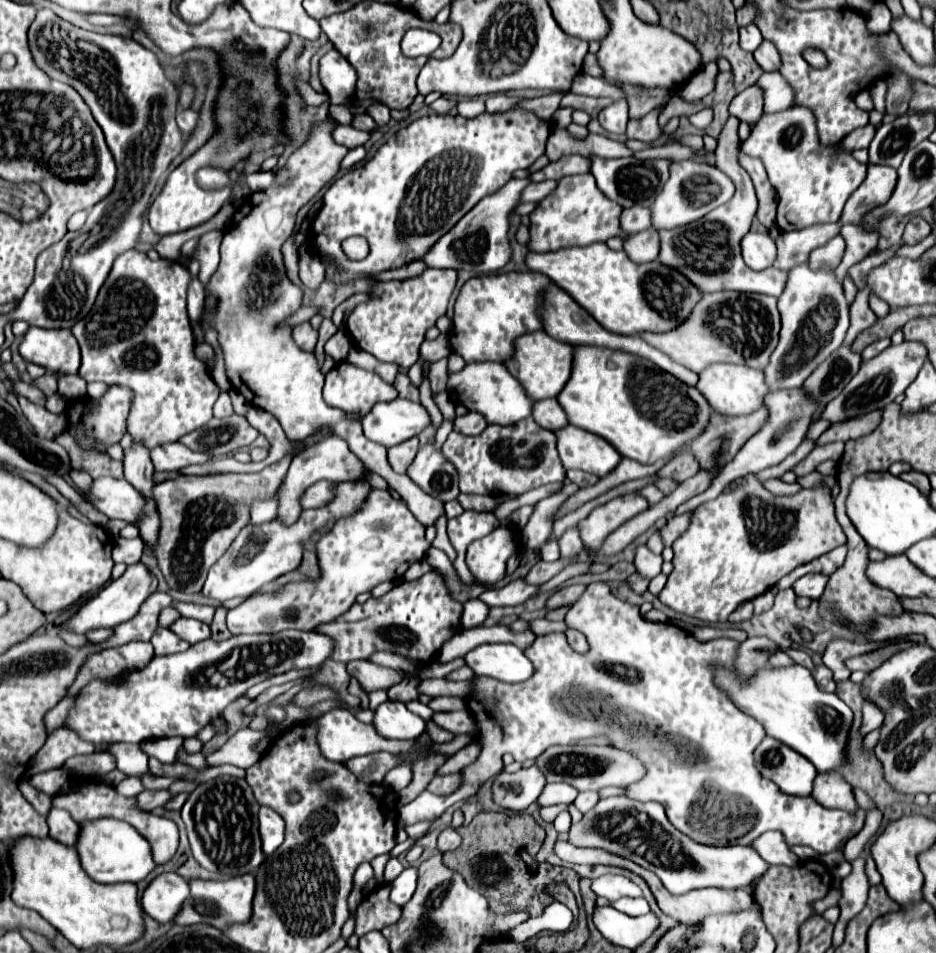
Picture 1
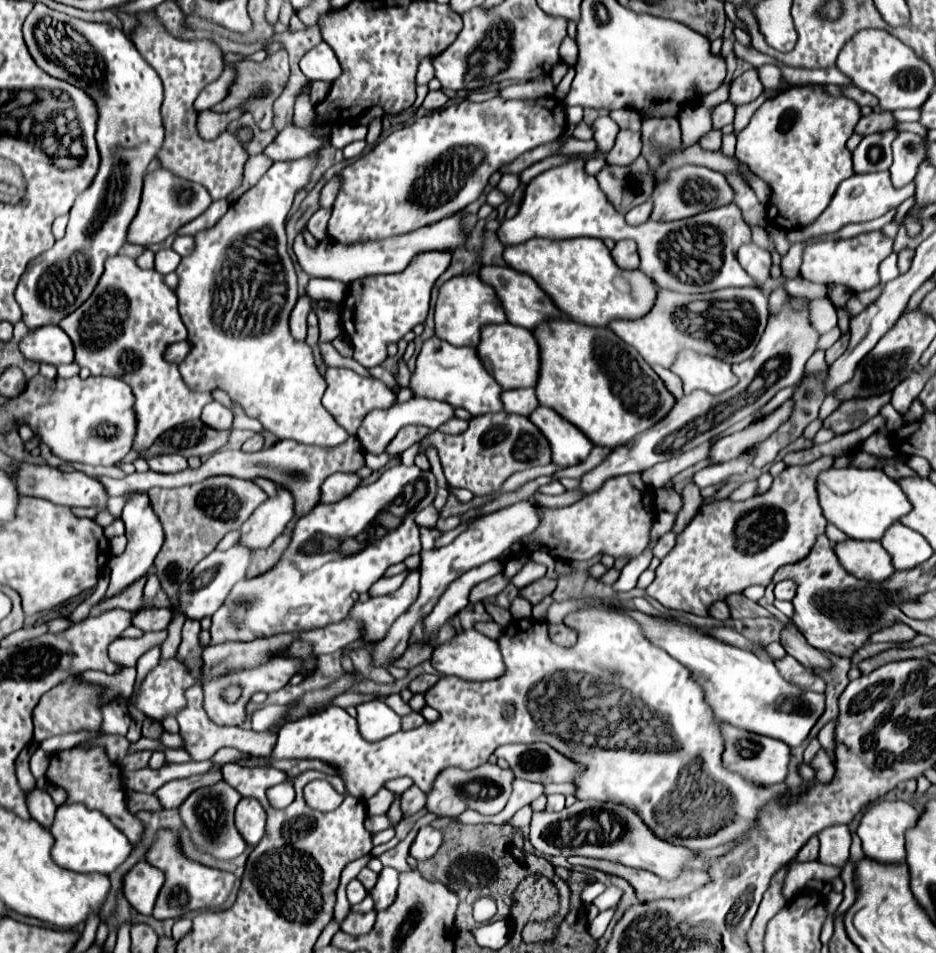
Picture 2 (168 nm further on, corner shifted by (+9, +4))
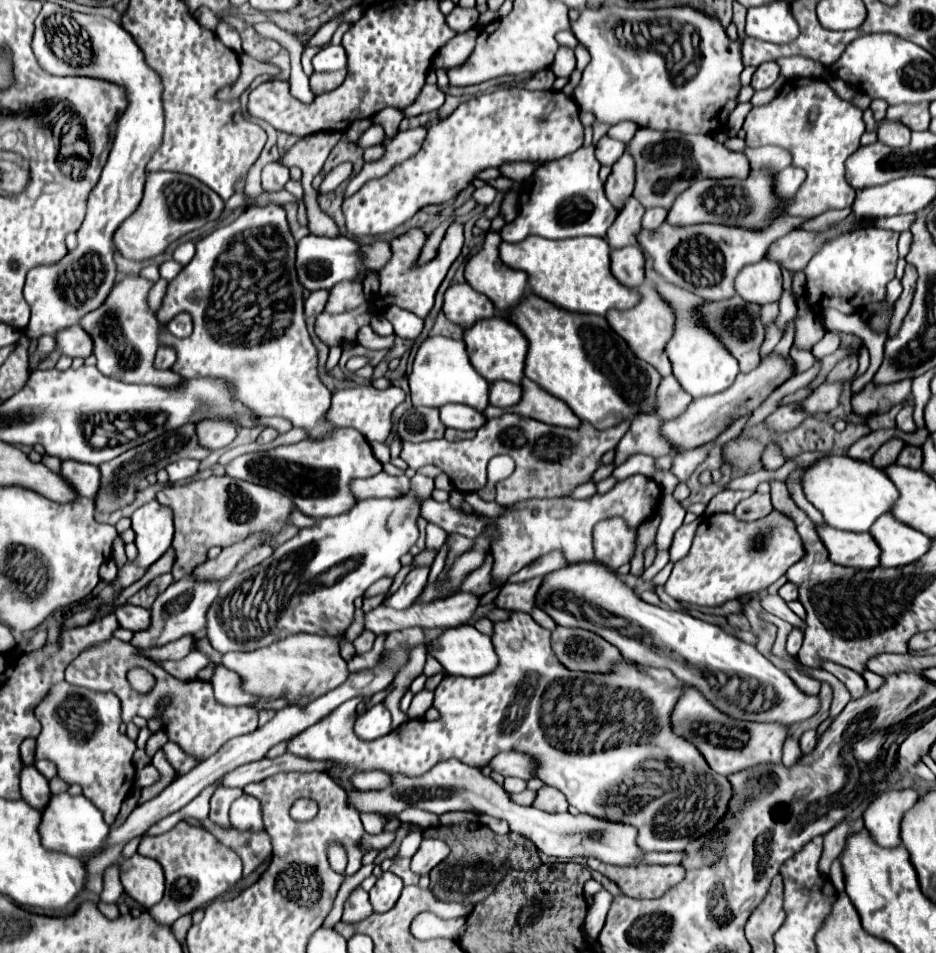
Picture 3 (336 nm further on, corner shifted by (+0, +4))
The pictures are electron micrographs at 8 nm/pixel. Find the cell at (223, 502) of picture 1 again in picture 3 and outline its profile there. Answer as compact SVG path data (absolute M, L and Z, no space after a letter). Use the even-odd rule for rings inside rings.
M210 476L206 480L194 480L184 486L170 486L158 492L156 500L174 510L174 580L184 578L194 566L202 564L206 560L206 552L212 546L226 548L260 532L276 538L294 510L294 504L288 500L288 496L252 482L234 480L230 476Z

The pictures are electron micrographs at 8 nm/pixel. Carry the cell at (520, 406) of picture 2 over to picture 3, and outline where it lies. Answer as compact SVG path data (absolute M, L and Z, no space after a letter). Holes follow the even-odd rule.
M500 380L500 382L492 382L488 388L488 402L490 406L498 406L498 408L508 408L512 404L518 404L522 396L522 388L518 384Z

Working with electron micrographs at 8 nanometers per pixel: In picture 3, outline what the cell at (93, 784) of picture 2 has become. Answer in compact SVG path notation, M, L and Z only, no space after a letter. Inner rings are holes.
M60 682L36 706L36 720L42 730L36 738L34 760L46 758L54 762L58 776L68 784L82 786L82 794L102 812L104 822L112 824L136 778L132 766L136 744L118 732L122 724L120 698L112 692L96 692Z

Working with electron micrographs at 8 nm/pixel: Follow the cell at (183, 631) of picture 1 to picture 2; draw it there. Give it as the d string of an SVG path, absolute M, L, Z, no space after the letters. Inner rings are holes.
M143 608L135 614L133 626L141 628L143 632L157 632L167 630L173 620L173 614L169 608Z

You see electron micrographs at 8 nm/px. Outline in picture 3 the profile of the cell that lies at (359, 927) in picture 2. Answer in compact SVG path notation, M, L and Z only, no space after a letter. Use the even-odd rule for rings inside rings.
M358 886L352 890L352 894L348 896L348 900L344 904L342 920L344 922L360 922L360 920L368 918L372 912L374 910L372 910L372 904L368 900L368 892L362 886Z

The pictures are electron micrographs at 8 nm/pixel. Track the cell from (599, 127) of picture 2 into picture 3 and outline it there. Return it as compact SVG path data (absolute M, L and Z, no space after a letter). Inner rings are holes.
M604 136L596 144L596 158L602 166L612 166L624 154L624 148L626 148L624 142L618 142L618 140L612 140L612 138Z

